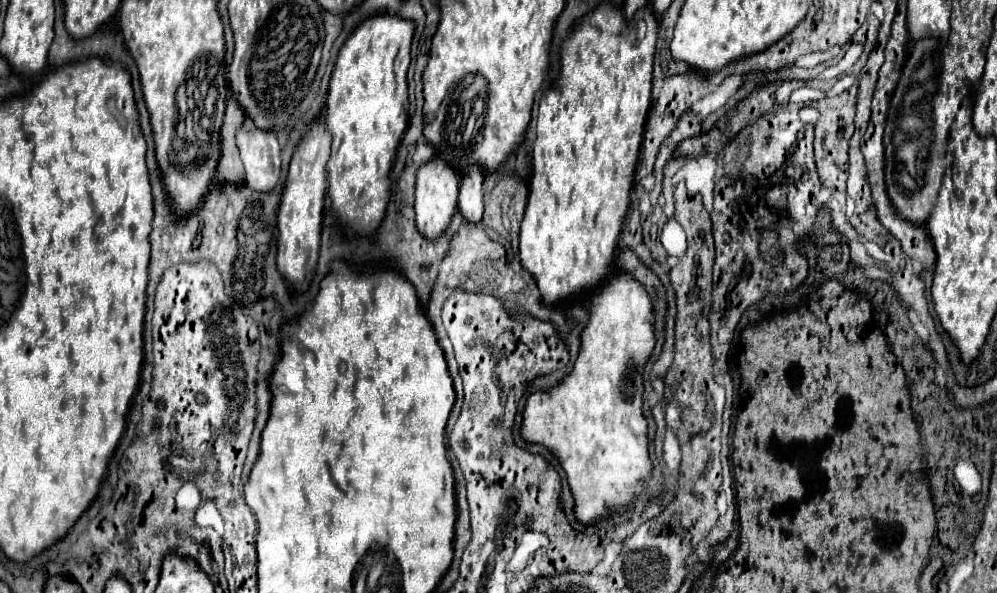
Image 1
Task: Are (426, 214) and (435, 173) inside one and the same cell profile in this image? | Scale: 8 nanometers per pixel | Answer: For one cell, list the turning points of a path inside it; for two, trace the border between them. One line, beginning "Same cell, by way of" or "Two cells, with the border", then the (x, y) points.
Same cell, by way of (440, 194)

